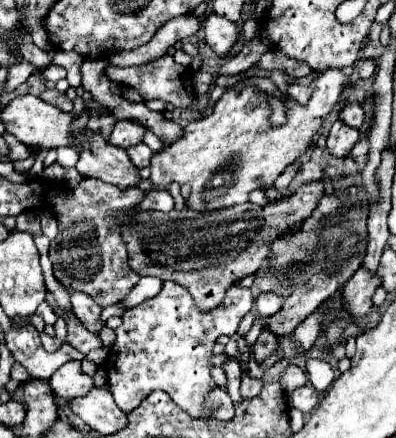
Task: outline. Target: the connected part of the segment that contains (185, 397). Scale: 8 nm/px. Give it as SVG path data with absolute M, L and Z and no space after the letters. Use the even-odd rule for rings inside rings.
M166 281L162 291L128 309L122 319L124 323L116 329L116 341L110 349L110 357L106 361L106 371L108 371L108 389L110 393L114 395L114 401L120 409L124 409L126 413L134 411L152 391L166 391L170 395L170 399L180 407L184 409L190 417L194 419L214 419L212 411L204 407L204 399L206 395L216 387L212 375L210 375L210 369L212 369L212 349L216 345L216 339L220 335L234 335L242 317L252 309L254 305L254 297L250 293L250 289L246 287L240 287L238 283L234 283L232 287L228 287L226 291L226 297L222 299L222 303L218 307L214 307L212 311L200 311L190 295L190 291L186 287L180 287L178 283L172 283L172 281ZM170 323L180 323L180 335L176 333L176 329L170 325Z

